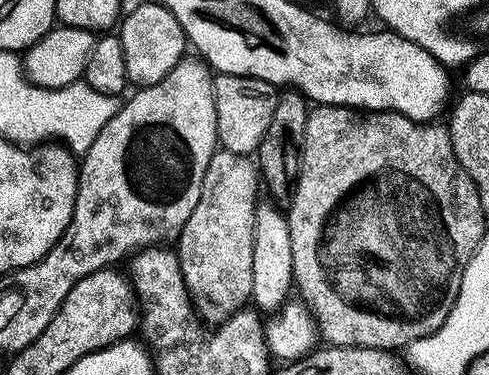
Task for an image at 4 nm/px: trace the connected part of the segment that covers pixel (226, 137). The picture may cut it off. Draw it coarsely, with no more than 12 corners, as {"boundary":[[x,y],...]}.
{"boundary":[[249,75],[212,80],[216,137],[230,153],[260,147],[278,94]]}

